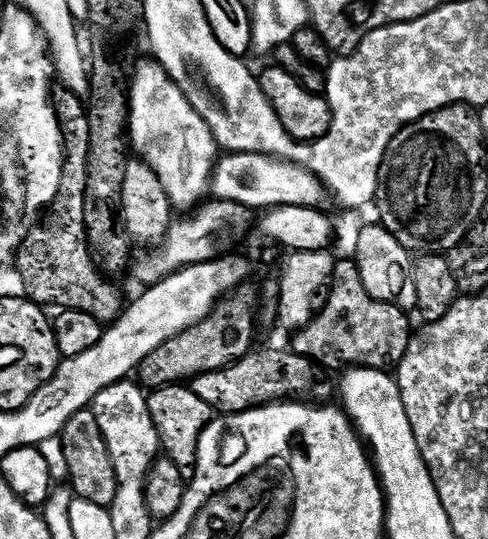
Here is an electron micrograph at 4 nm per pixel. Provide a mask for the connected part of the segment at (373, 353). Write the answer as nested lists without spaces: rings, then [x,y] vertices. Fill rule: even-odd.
[[[359,284],[336,286],[324,306],[324,311],[321,309],[304,329],[297,330],[291,335],[290,348],[295,354],[303,354],[305,358],[313,360],[320,360],[323,354],[333,354],[334,357],[346,362],[344,364],[351,364],[353,367],[387,367],[387,362],[395,363],[404,357],[410,337],[408,318],[398,307],[396,302],[374,300]]]

